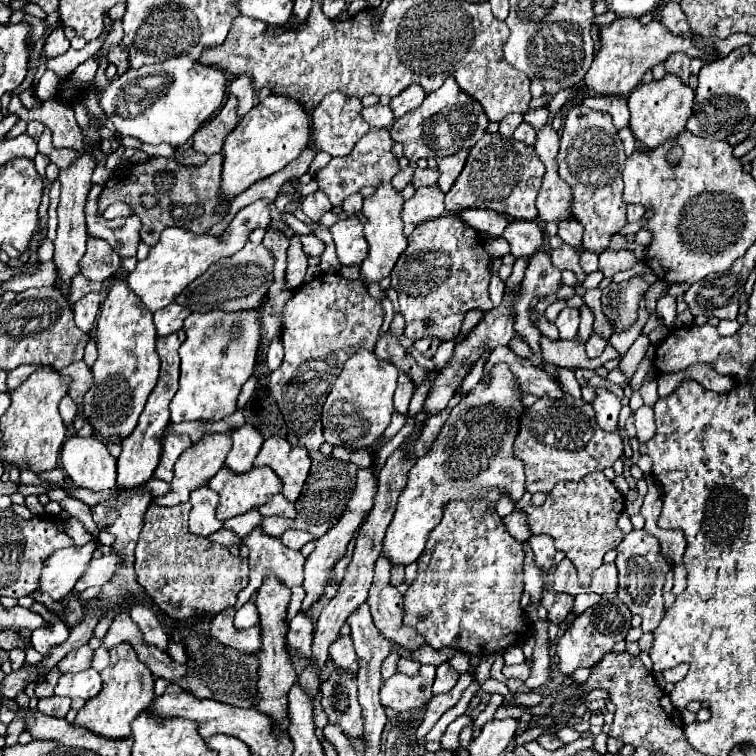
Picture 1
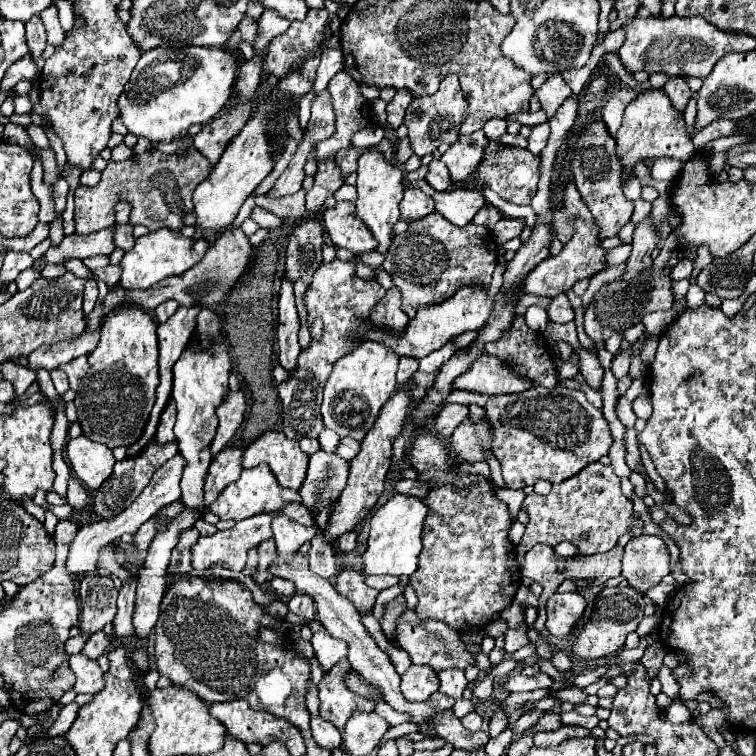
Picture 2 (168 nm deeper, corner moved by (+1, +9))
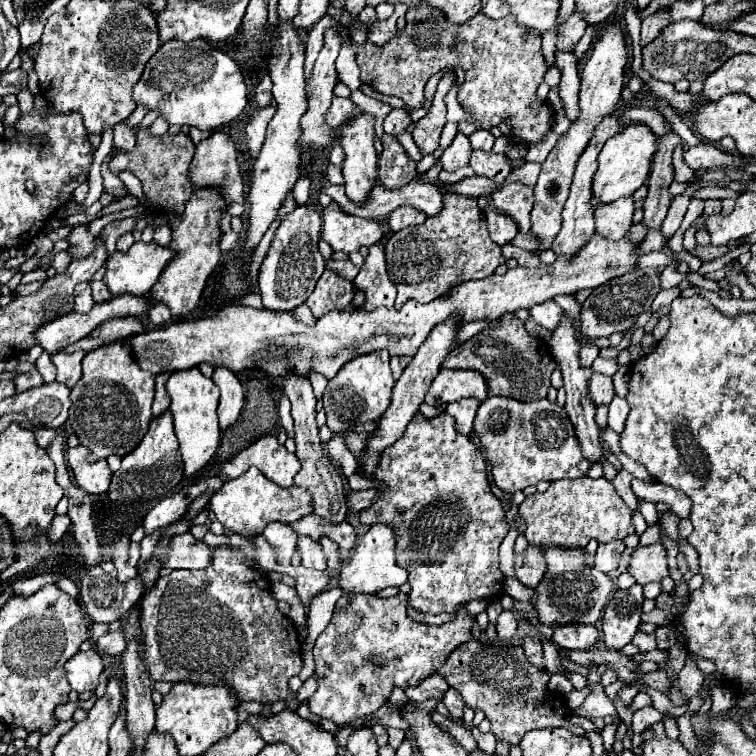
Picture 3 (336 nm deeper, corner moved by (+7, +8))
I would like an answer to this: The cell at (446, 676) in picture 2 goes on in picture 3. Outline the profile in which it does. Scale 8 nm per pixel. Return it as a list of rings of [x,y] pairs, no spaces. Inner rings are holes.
[[[450,688],[446,694],[444,694],[444,700],[442,700],[450,712],[450,718],[452,720],[462,720],[462,714],[464,714],[464,700],[460,696],[460,692],[456,692],[454,688]]]

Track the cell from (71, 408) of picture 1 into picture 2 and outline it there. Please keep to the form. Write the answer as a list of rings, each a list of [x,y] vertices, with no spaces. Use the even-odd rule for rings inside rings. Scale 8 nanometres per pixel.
[[[54,369],[54,371],[50,371],[50,377],[52,377],[52,383],[54,383],[54,387],[56,387],[58,395],[64,395],[64,393],[66,393],[66,389],[68,389],[66,373],[64,373],[64,371],[60,371],[60,369]]]

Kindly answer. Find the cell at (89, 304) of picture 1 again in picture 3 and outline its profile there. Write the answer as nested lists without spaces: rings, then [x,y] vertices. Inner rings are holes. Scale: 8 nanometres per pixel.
[[[90,282],[76,284],[74,288],[74,310],[76,312],[90,312],[94,306],[92,294],[90,294]]]

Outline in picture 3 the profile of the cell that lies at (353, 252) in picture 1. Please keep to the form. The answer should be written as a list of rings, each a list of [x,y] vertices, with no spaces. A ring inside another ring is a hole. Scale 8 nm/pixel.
[[[332,202],[322,212],[322,240],[326,240],[334,252],[358,252],[362,246],[372,246],[384,236],[376,220],[360,220],[348,216]]]

